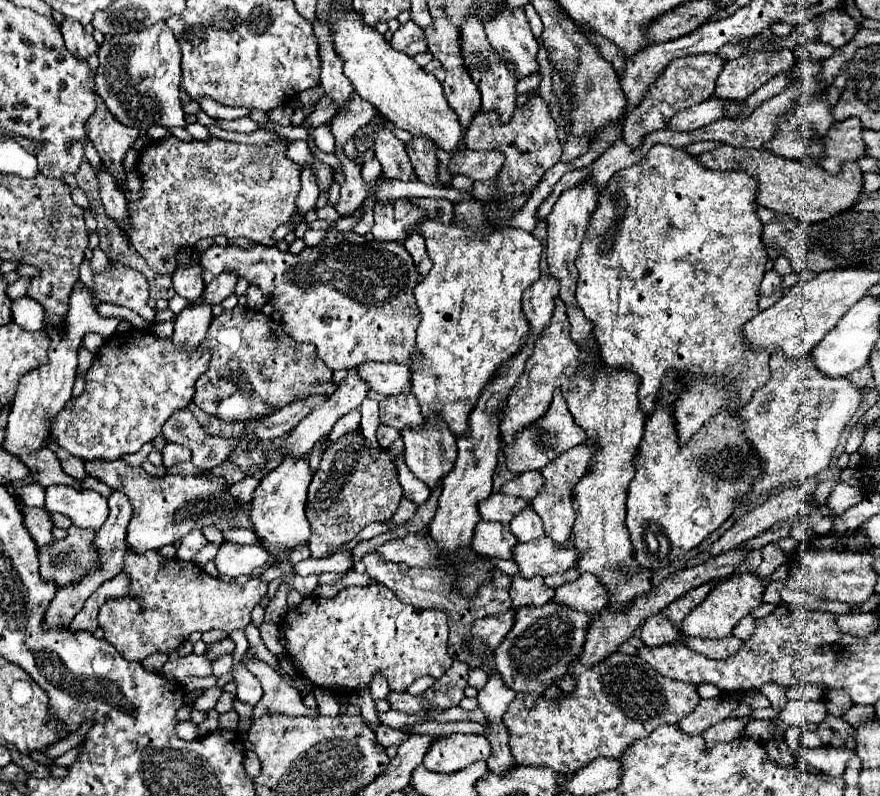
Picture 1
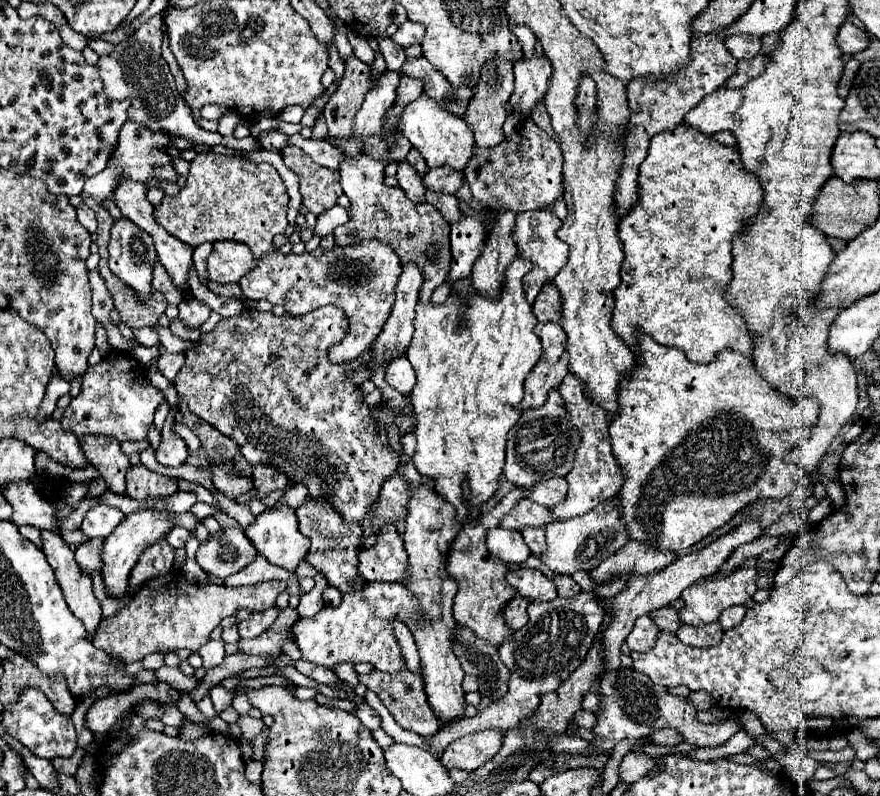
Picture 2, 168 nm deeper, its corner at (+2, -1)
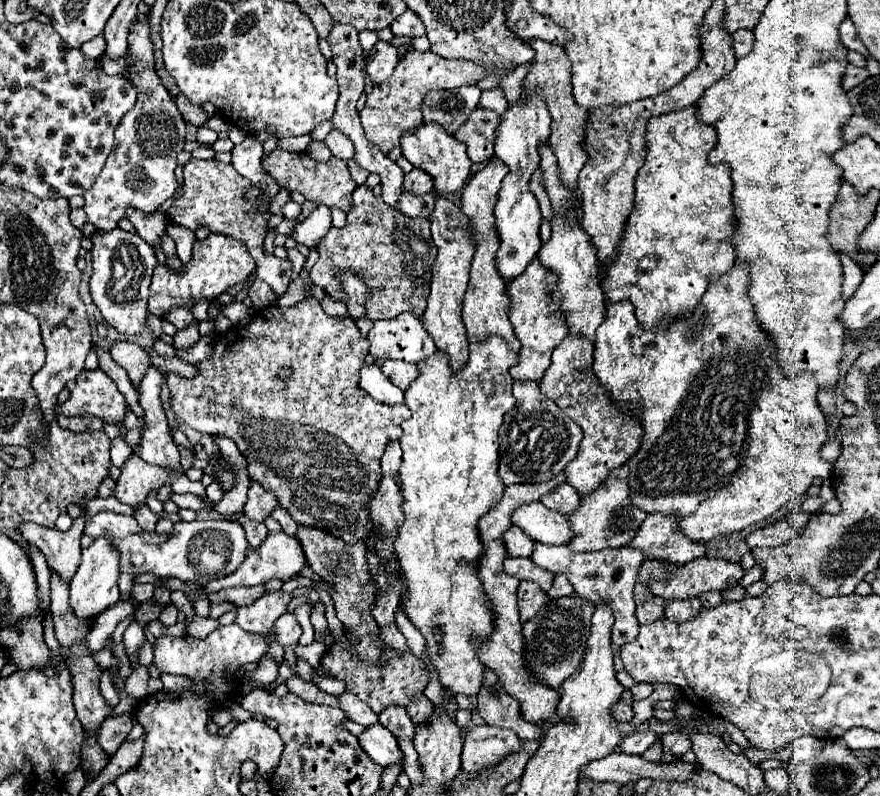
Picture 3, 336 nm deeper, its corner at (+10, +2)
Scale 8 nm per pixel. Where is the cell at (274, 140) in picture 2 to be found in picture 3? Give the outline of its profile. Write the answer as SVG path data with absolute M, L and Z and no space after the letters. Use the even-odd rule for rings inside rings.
M301 135L301 137L289 137L289 139L285 139L285 141L279 141L281 149L285 149L285 151L297 151L297 153L305 151L309 143L311 143L311 137L309 137L309 135Z

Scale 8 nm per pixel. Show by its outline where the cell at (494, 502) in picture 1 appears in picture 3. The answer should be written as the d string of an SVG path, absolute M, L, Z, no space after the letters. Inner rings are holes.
M533 503L525 505L525 509L517 509L513 523L529 533L535 541L545 545L565 545L573 537L565 515L553 513L543 503Z

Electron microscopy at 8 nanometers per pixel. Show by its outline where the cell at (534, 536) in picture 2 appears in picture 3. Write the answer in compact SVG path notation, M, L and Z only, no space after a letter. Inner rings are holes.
M535 543L535 551L533 551L531 559L555 575L563 573L581 599L589 601L591 605L599 605L601 601L605 601L611 607L613 617L615 617L615 623L611 627L611 643L621 647L637 637L639 621L635 617L633 587L637 583L637 573L641 569L641 563L645 561L643 551L633 549L633 547L617 547L617 549L579 553L579 551L571 551L567 545L551 547L551 545Z

